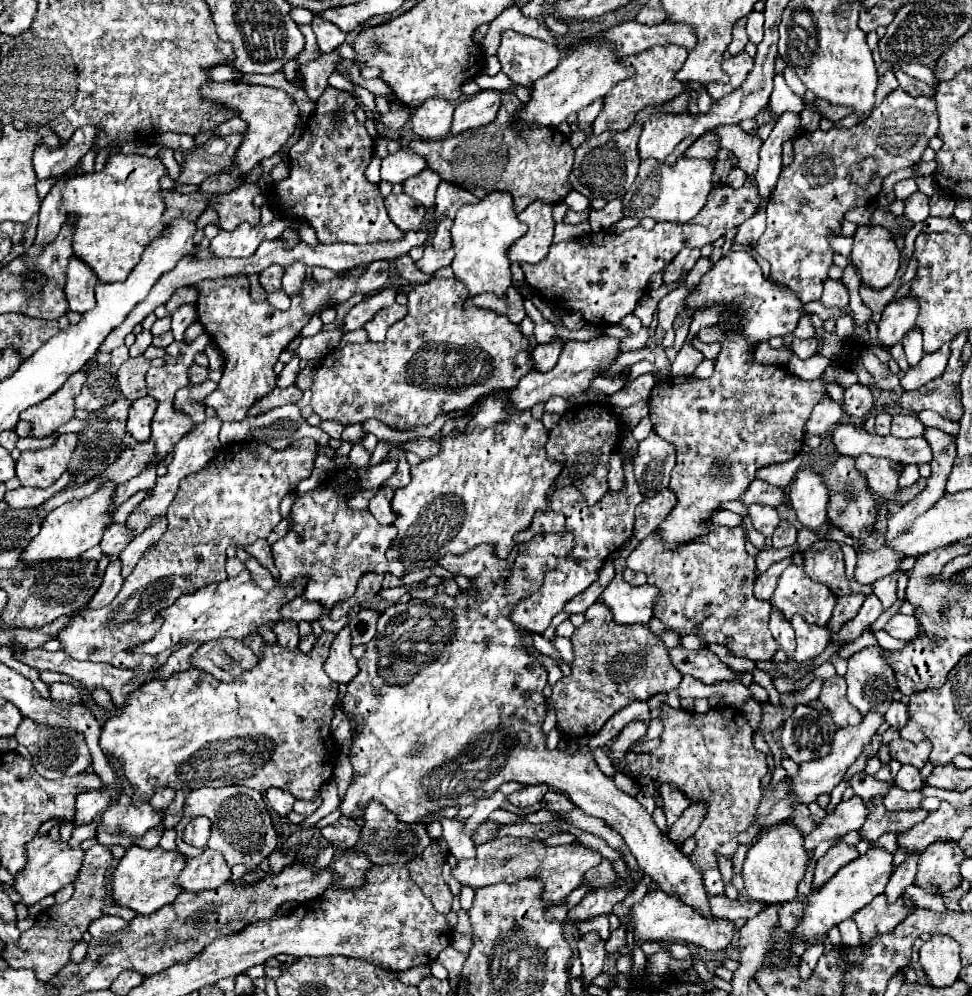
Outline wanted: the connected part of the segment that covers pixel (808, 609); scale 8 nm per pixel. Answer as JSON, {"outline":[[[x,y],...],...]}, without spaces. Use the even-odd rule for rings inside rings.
{"outline":[[[790,564],[780,576],[770,604],[784,612],[784,620],[800,614],[806,622],[822,626],[830,620],[836,600],[836,594],[826,584],[808,578],[804,566]]]}

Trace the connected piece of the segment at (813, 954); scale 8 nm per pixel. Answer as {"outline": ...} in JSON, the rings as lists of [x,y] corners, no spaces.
{"outline":[[[816,942],[816,944],[812,944],[810,948],[806,948],[806,952],[804,952],[804,956],[800,958],[800,974],[802,974],[802,978],[808,978],[810,976],[810,972],[816,968],[816,964],[818,964],[818,958],[822,956],[822,952],[824,952],[824,944],[822,942]]]}

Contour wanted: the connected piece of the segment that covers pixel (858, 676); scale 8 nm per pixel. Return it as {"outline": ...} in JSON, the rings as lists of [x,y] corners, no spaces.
{"outline":[[[878,644],[868,646],[868,648],[856,652],[854,656],[850,656],[846,682],[848,682],[848,700],[860,714],[866,714],[870,710],[880,712],[880,714],[888,712],[892,696],[898,690],[896,676],[892,672],[892,666],[886,660],[886,650],[882,646],[878,646]]]}

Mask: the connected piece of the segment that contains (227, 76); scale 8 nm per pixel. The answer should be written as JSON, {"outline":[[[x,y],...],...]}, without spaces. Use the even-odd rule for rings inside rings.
{"outline":[[[218,65],[209,69],[208,75],[211,80],[216,82],[233,81],[242,77],[242,74],[233,66],[227,65]]]}

